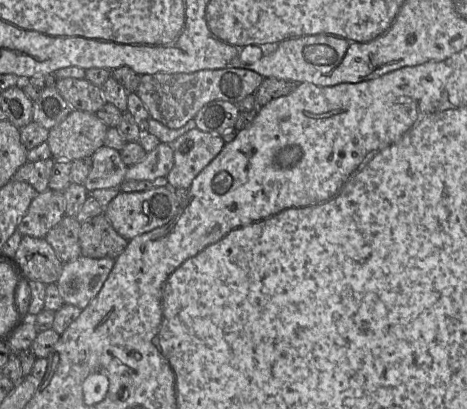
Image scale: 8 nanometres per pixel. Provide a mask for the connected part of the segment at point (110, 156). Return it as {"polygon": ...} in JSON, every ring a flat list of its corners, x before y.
{"polygon":[[103,145,94,152,91,158,91,170,83,183,88,191,119,187,125,181,128,167,118,150]]}

